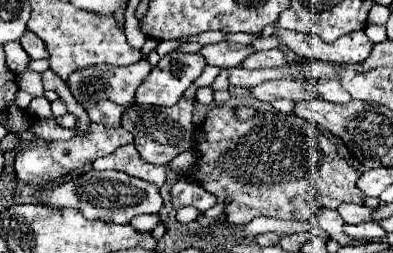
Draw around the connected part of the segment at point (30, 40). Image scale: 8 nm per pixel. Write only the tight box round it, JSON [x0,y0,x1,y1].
[19,31,47,59]

